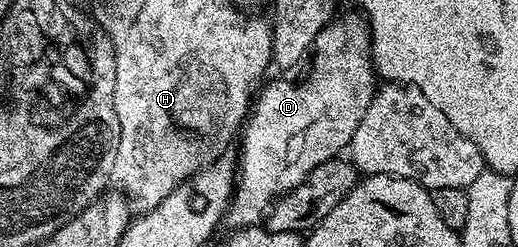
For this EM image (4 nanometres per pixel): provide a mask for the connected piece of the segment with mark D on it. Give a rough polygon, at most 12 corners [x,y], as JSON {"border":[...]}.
{"border":[[338,16],[303,82],[261,87],[226,217],[257,225],[349,147],[376,89]]}

